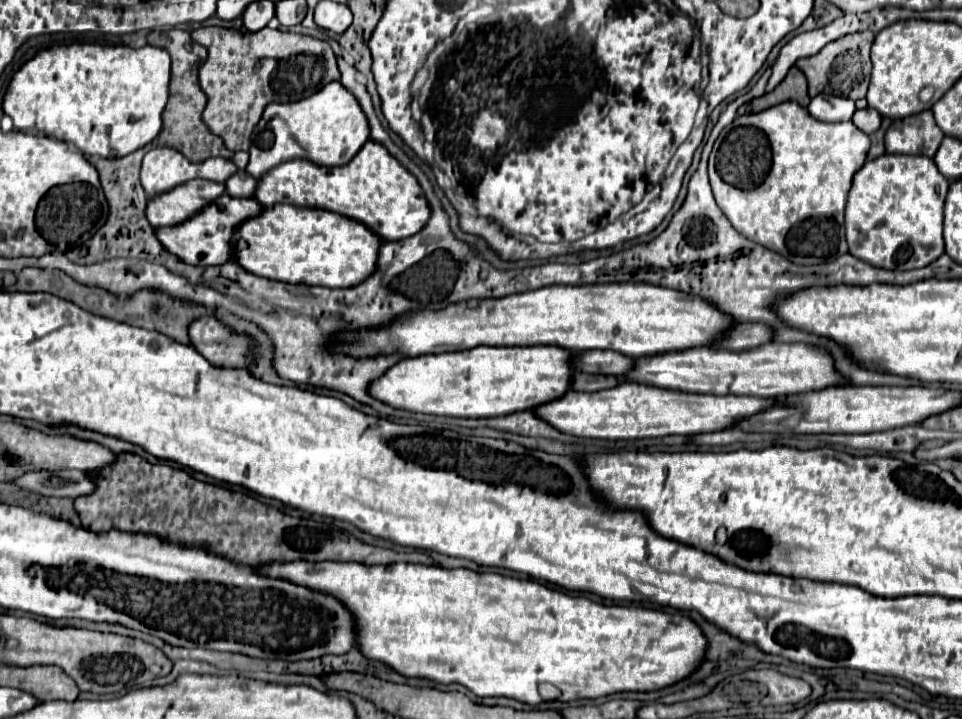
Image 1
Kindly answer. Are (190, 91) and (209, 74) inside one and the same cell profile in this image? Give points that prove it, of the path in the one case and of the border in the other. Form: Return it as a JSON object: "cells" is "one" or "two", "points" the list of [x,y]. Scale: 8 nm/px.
{"cells":"two","points":[[192,39],[207,50],[206,61],[200,66],[200,71],[198,72],[198,82],[207,98],[206,107],[202,112],[202,122],[208,127]]}

